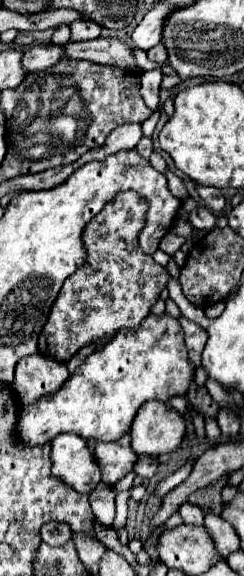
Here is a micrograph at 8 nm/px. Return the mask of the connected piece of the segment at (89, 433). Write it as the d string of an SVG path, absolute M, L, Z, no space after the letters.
M149 314L135 330L119 330L113 340L109 340L101 350L93 352L77 370L77 374L63 384L63 390L41 398L37 404L23 406L23 414L19 414L19 438L33 446L41 446L63 432L75 432L87 440L117 440L129 430L141 404L149 400L167 402L173 396L185 396L193 376L195 364L189 360L179 322L169 314Z

